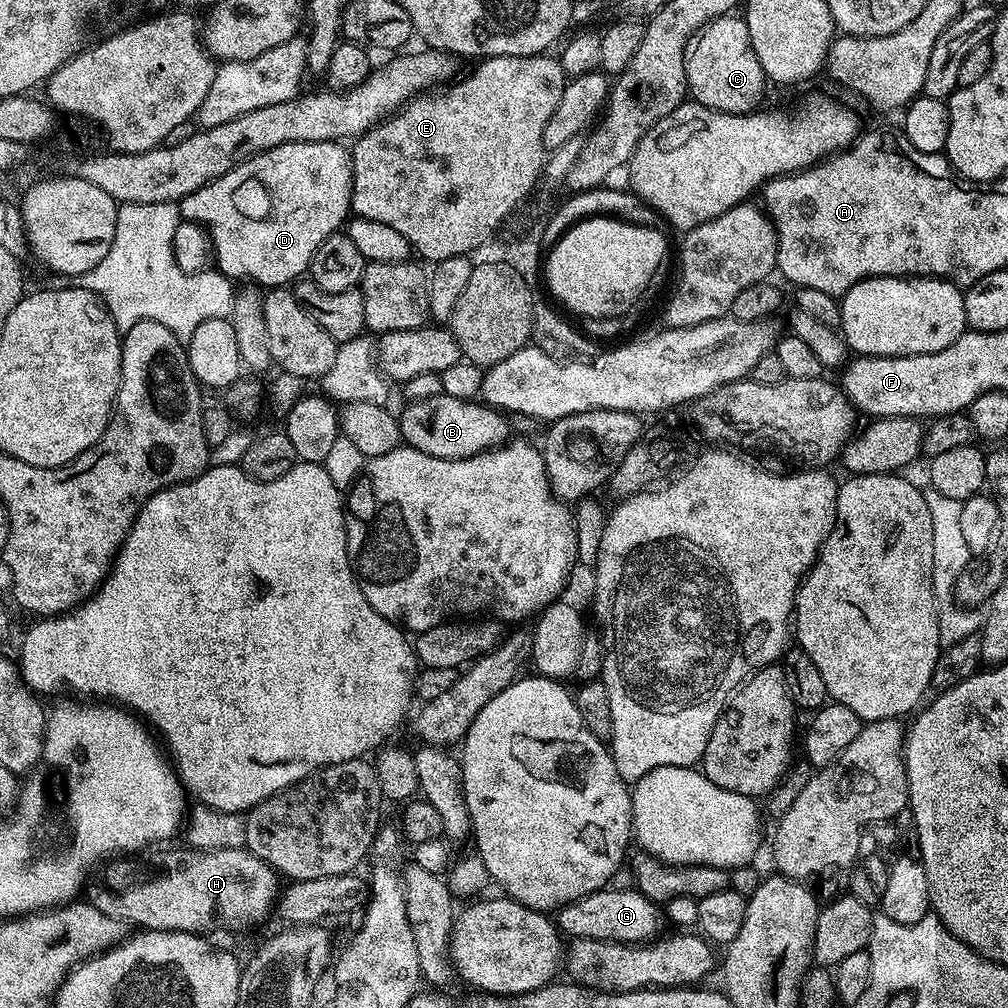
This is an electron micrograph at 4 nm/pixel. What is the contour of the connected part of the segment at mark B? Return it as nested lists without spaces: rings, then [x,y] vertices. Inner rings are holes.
[[[443,394],[434,398],[411,401],[404,413],[399,413],[400,438],[409,448],[422,450],[434,458],[461,460],[490,448],[498,448],[509,439],[509,417],[476,400],[459,400]]]

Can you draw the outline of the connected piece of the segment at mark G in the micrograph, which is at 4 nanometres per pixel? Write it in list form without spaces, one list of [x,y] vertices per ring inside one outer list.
[[[601,890],[570,902],[555,913],[554,923],[565,937],[577,940],[612,940],[616,944],[633,946],[651,941],[662,924],[662,912],[655,900],[646,898],[638,890],[608,892]]]

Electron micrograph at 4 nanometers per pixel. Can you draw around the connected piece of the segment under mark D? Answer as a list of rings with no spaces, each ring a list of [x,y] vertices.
[[[319,140],[318,142],[306,142],[305,144],[283,144],[277,148],[271,148],[268,152],[259,152],[236,164],[222,178],[202,186],[194,194],[184,197],[179,201],[178,211],[185,221],[203,224],[208,230],[208,236],[212,239],[212,250],[214,253],[214,264],[219,271],[229,278],[236,276],[249,276],[251,283],[263,286],[265,289],[278,288],[291,285],[301,279],[309,271],[314,254],[330,234],[341,231],[345,227],[350,216],[352,206],[352,153],[343,143],[334,140]]]

